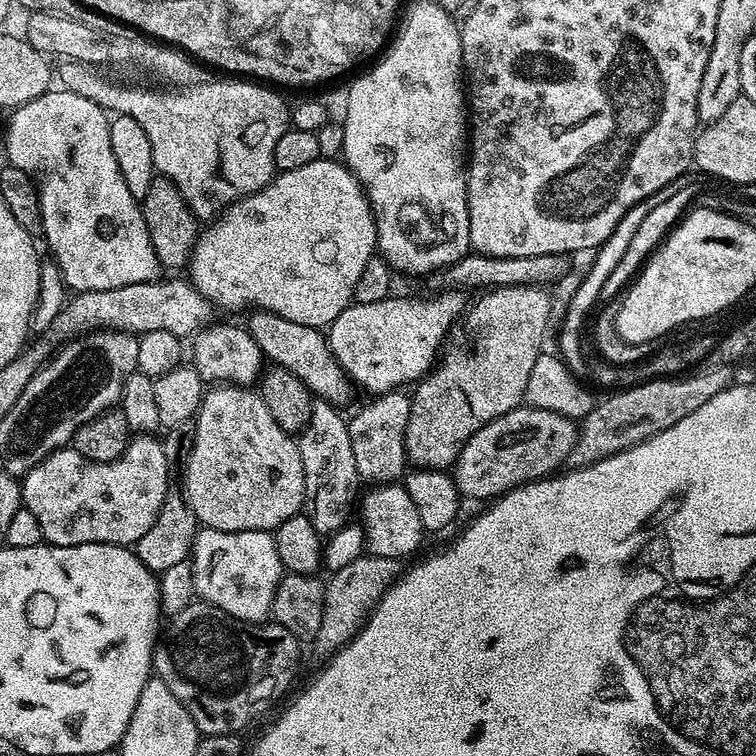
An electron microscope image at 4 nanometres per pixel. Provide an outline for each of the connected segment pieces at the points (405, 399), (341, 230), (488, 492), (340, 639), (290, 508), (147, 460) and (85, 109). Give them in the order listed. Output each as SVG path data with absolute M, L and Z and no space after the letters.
M404 390L383 392L369 401L365 408L358 409L348 420L354 466L358 466L358 474L365 485L395 484L405 475L408 464L406 422L410 418L412 402L409 393Z
M321 158L310 162L310 166L298 166L298 170L280 172L271 184L229 206L223 215L211 221L205 228L208 229L205 232L203 229L199 233L196 250L193 252L190 261L190 269L192 268L190 283L210 303L217 309L229 308L232 312L238 311L239 308L273 312L282 318L290 318L290 322L298 322L302 326L321 330L327 329L328 325L334 322L334 318L338 318L338 314L342 314L342 310L346 310L348 305L353 303L362 269L366 266L366 262L370 262L370 258L377 255L378 252L376 247L376 219L372 213L368 195L364 193L364 187L358 182L356 175L348 169L347 164L339 159L326 160Z
M527 406L508 411L467 440L452 467L457 491L463 497L474 496L486 502L530 481L547 479L567 463L577 431L577 421L553 411Z
M363 554L356 561L350 562L348 566L344 566L342 569L333 571L327 577L322 626L318 626L318 634L314 641L316 656L320 662L327 661L334 653L340 651L363 628L364 621L371 616L376 608L376 603L400 579L402 575L400 564L399 559L390 556Z
M231 383L209 387L195 414L195 424L192 449L188 452L188 465L184 468L182 491L190 510L203 527L223 532L254 530L275 533L276 528L288 518L301 515L305 503L300 445L293 433L282 430L282 426L274 422L259 391Z
M136 434L131 437L126 450L114 462L94 462L82 458L75 447L59 448L50 454L38 466L31 468L22 478L23 507L34 514L38 526L42 526L45 541L58 546L82 546L83 544L123 544L135 546L138 538L154 526L158 510L166 498L170 481L168 481L168 464L170 457L164 453L164 444L156 441L152 434Z
M63 88L51 89L44 92L36 99L24 103L22 107L13 109L6 134L4 136L4 148L9 165L26 172L31 177L39 190L39 205L42 206L43 239L47 242L52 258L59 264L63 277L71 291L77 292L101 292L102 290L118 289L120 286L137 285L138 282L156 281L161 277L162 269L158 262L157 254L154 253L153 243L150 240L149 230L146 229L145 216L141 212L140 203L136 200L126 182L123 181L122 172L118 168L118 162L114 159L114 152L110 145L109 115L96 103L82 95L74 94Z

